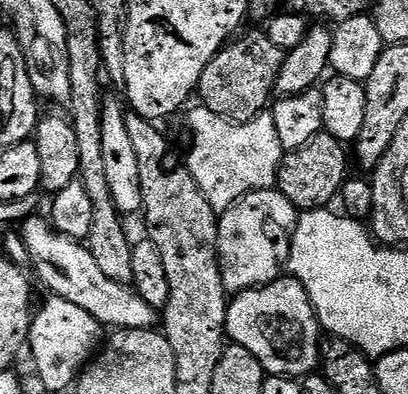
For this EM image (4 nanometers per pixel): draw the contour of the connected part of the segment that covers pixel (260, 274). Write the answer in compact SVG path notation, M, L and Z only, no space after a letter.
M274 187L251 191L231 208L220 214L217 223L217 258L221 261L221 274L226 294L236 295L248 289L257 289L276 281L286 272L289 248L293 242L293 227L299 211Z

